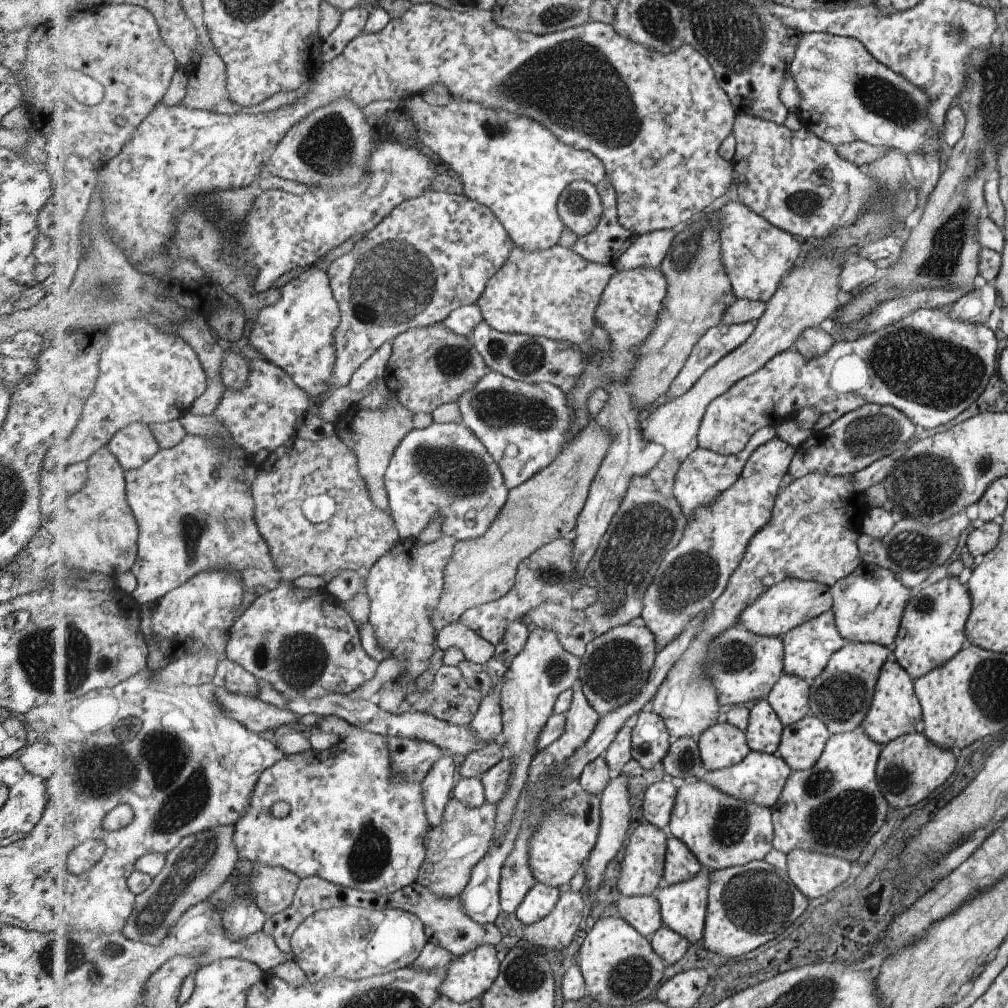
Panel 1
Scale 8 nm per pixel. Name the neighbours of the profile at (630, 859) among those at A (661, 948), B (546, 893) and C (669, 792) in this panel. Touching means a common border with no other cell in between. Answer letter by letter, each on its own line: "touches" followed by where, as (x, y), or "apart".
A: apart
B: apart
C: touches (657, 826)

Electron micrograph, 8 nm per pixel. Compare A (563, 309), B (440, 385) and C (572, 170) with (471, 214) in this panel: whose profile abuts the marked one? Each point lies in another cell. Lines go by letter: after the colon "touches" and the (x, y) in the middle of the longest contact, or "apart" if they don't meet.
A: touches (496, 273)
B: touches (416, 327)
C: touches (494, 214)

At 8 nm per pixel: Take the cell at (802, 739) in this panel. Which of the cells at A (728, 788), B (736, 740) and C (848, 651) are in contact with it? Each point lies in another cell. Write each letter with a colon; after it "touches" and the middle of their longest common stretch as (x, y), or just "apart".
A: touches (786, 761)
B: apart
C: touches (822, 721)

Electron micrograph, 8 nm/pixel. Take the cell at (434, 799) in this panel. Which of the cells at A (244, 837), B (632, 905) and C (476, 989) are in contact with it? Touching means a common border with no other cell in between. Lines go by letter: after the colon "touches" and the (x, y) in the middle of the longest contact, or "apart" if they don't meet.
A: touches (424, 805)
B: apart
C: apart

